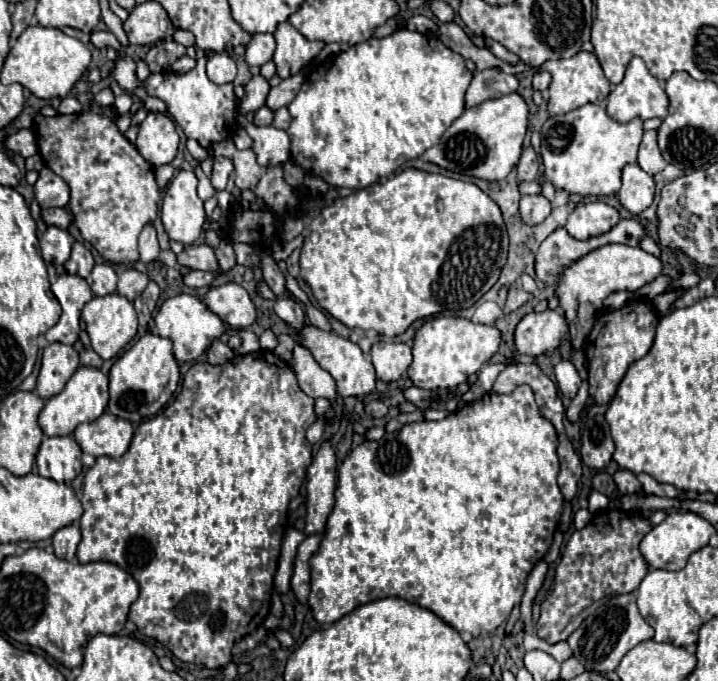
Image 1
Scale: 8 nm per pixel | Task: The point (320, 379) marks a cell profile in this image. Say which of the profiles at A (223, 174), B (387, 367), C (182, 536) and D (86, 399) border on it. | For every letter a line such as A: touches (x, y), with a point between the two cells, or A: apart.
A: apart
B: apart
C: touches (299, 383)
D: apart

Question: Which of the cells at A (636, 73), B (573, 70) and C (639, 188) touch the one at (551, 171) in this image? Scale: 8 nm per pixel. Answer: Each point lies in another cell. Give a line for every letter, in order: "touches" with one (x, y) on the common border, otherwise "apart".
A: touches (621, 121)
B: touches (578, 107)
C: touches (621, 177)

